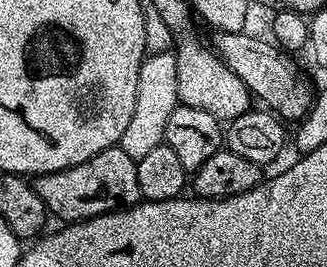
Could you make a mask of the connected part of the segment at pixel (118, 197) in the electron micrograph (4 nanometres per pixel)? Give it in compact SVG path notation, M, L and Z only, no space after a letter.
M119 146L103 150L103 154L95 154L95 158L87 158L87 162L79 162L79 166L38 176L32 181L32 186L39 198L43 198L46 213L53 215L54 212L61 222L90 220L105 212L128 208L141 200L137 161Z

